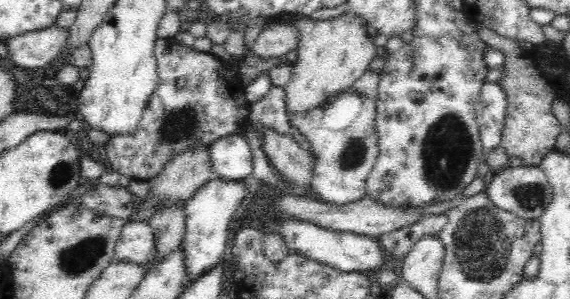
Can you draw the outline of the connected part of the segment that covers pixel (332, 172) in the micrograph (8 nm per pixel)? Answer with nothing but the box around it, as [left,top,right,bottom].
[287,87,378,205]

